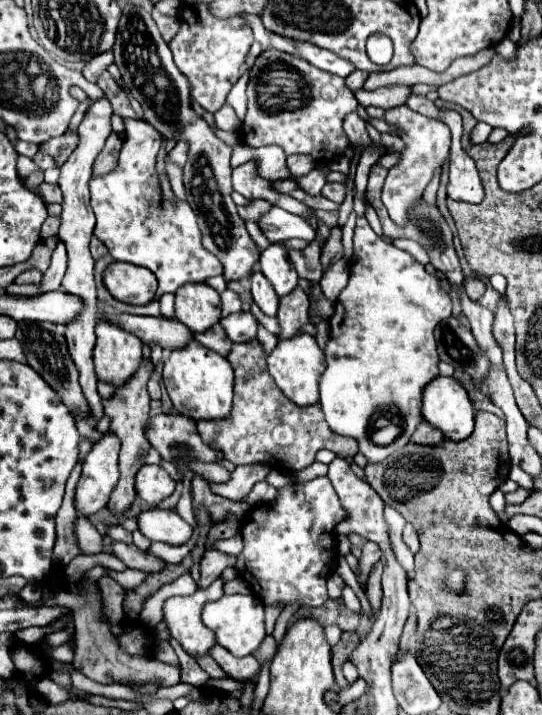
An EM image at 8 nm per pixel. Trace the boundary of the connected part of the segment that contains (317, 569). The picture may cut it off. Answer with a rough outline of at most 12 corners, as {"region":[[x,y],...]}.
{"region":[[328,478],[242,524],[235,569],[264,604],[322,606],[344,510]]}

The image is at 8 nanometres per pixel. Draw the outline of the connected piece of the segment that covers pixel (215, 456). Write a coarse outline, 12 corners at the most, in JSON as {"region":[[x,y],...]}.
{"region":[[180,414],[148,420],[146,436],[180,474],[172,496],[156,508],[174,508],[188,462],[222,462],[202,442],[196,420]]}

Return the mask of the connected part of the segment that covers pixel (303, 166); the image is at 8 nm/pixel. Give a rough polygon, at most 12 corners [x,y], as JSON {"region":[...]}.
{"region":[[288,156],[292,176],[306,176],[314,168],[312,156]]}

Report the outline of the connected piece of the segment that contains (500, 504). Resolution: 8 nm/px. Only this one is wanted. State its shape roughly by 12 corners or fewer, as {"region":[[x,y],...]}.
{"region":[[500,488],[490,496],[490,506],[498,516],[506,510]]}

